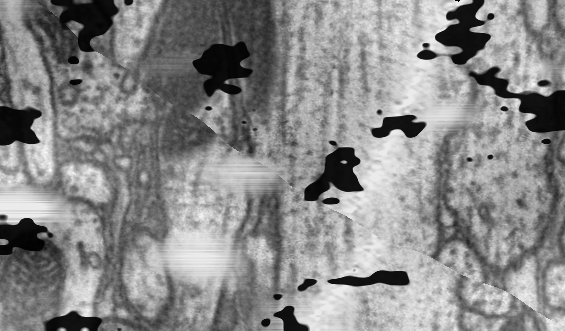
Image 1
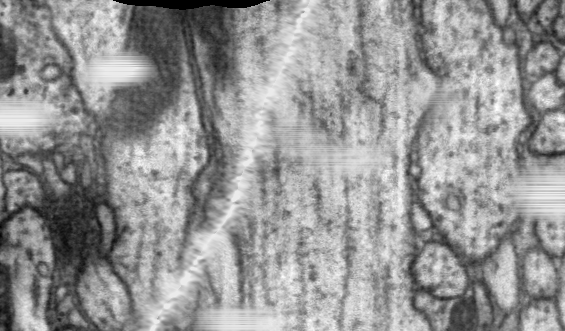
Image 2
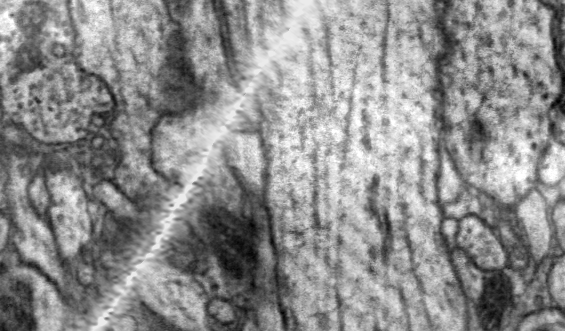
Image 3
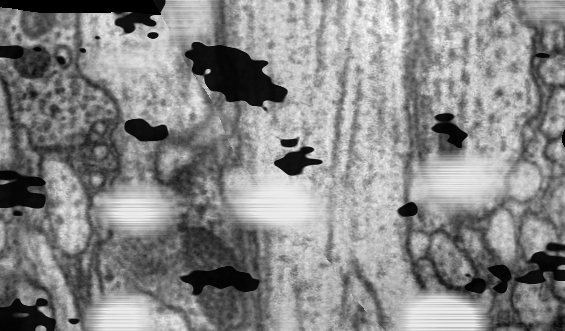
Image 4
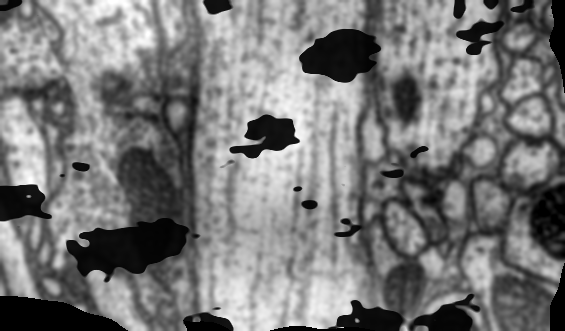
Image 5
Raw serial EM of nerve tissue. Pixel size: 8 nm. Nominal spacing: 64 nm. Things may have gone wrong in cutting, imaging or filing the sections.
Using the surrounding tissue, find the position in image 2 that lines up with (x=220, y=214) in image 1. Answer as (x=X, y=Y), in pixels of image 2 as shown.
(x=166, y=216)

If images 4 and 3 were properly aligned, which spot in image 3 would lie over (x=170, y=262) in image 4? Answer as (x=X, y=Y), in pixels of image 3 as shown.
(x=182, y=235)

